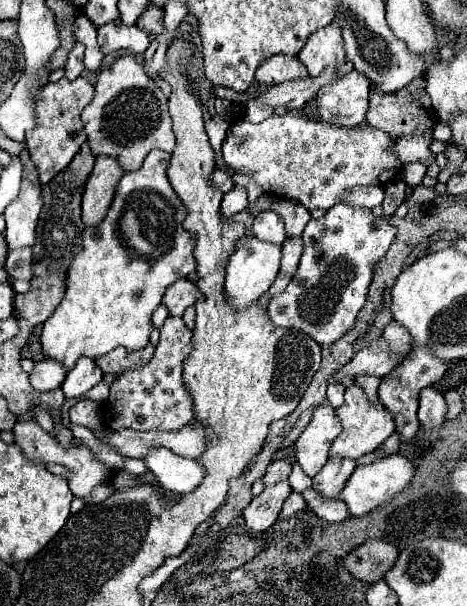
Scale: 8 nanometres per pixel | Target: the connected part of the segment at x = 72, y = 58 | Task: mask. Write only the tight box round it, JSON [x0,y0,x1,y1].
[64,42,84,80]

